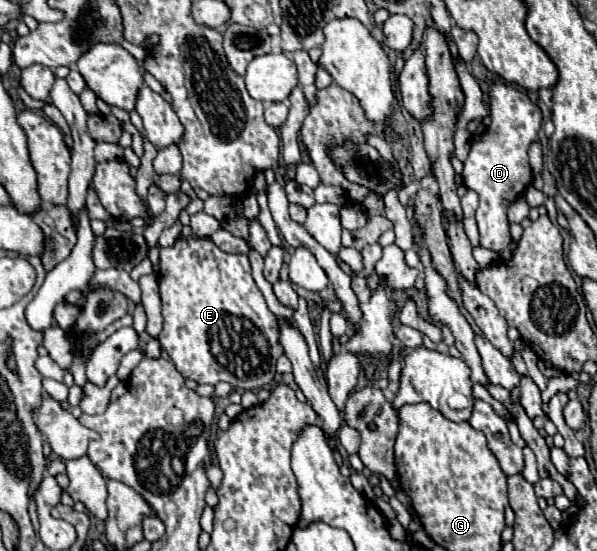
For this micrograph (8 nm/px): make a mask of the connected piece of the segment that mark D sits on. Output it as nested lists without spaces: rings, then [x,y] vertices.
[[[497,83],[489,89],[491,95],[491,125],[483,133],[481,141],[473,141],[469,157],[463,169],[463,183],[467,189],[479,193],[479,207],[475,213],[481,247],[503,251],[511,243],[507,207],[523,195],[527,185],[533,181],[533,171],[529,167],[527,149],[537,139],[541,129],[541,109],[521,91],[511,85]]]

